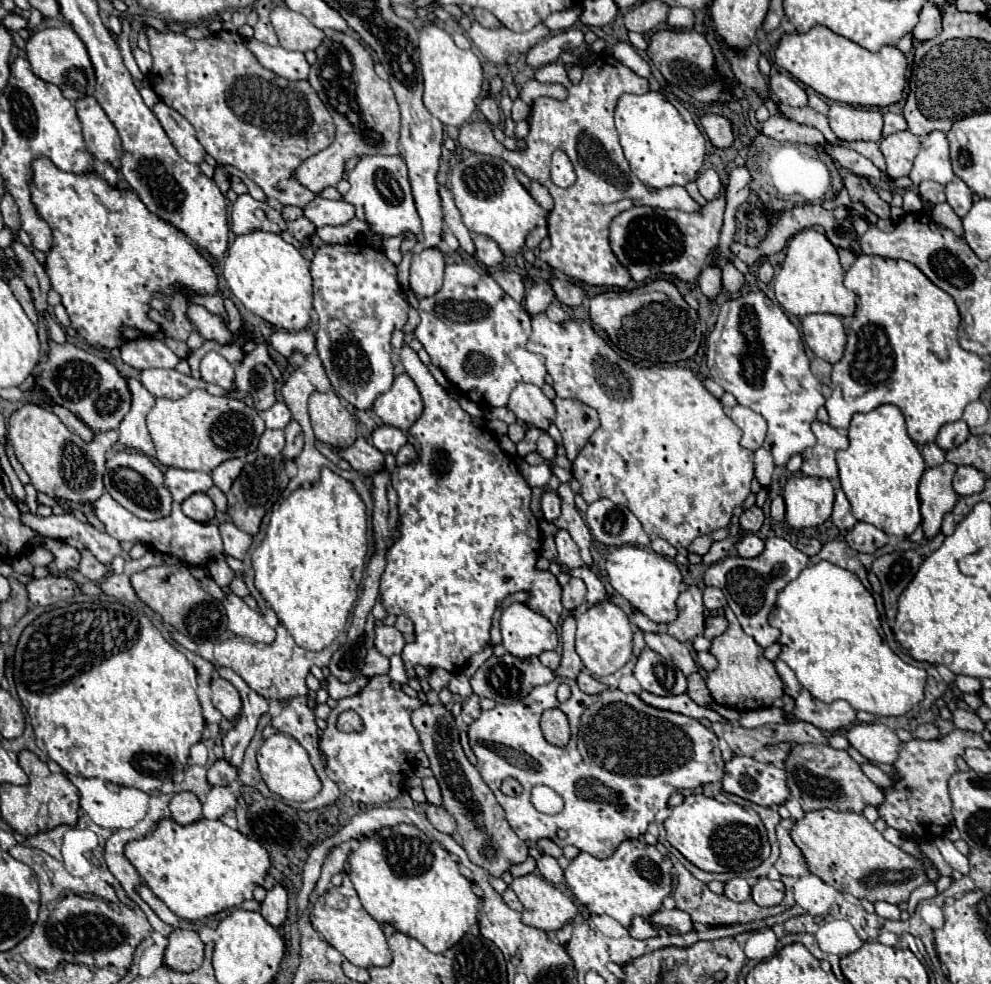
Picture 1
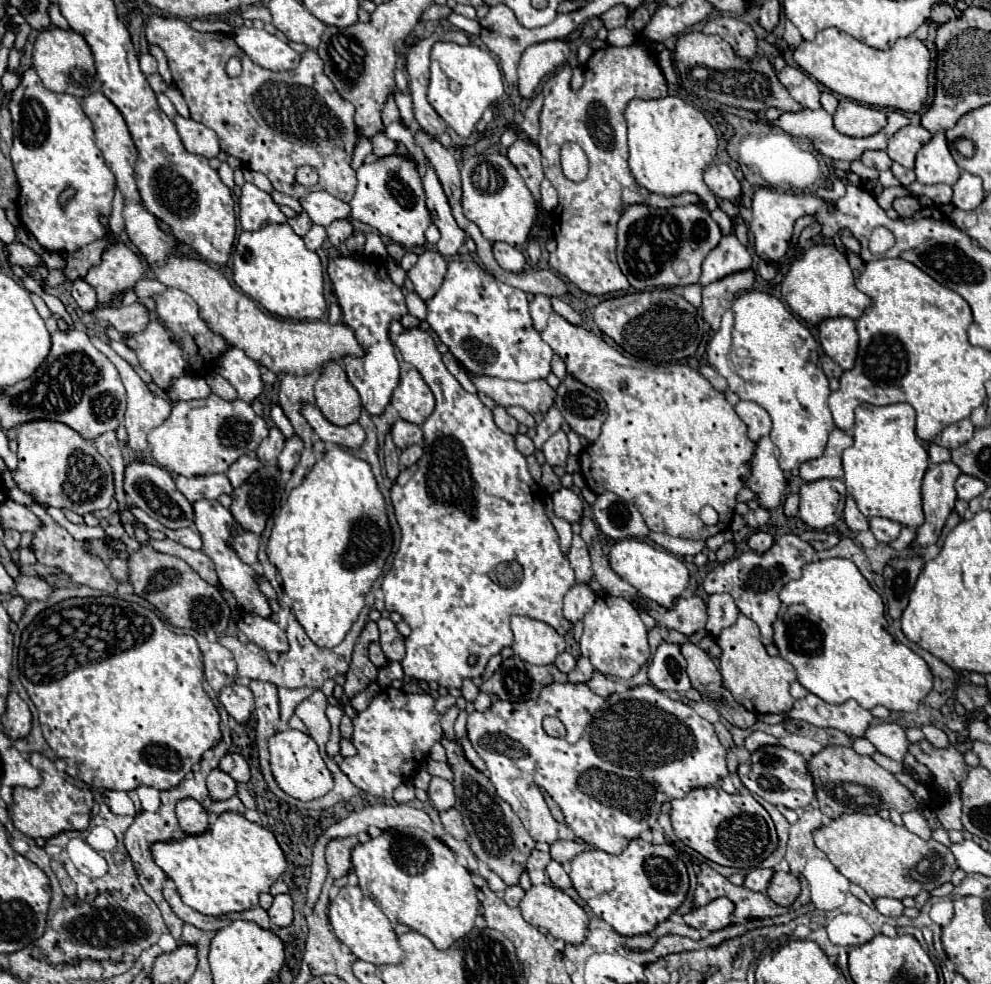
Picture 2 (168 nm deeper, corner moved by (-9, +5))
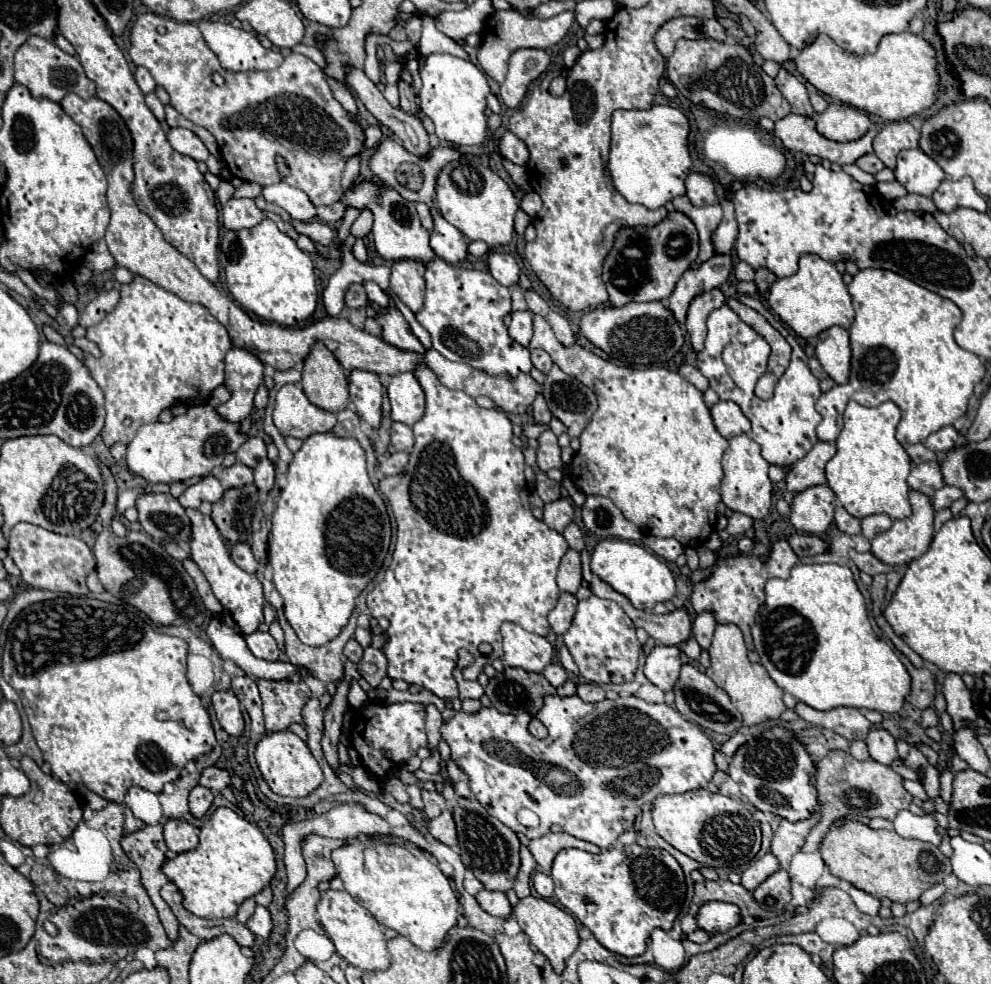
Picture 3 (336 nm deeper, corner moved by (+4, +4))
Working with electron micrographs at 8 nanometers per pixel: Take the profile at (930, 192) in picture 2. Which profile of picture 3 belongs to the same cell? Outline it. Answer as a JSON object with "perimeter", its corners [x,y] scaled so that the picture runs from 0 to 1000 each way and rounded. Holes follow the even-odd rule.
{"perimeter":[[[886,185],[884,191],[896,203],[902,203],[902,201],[908,201],[908,199],[916,197],[916,193],[912,193],[912,189],[908,189],[908,185]]]}

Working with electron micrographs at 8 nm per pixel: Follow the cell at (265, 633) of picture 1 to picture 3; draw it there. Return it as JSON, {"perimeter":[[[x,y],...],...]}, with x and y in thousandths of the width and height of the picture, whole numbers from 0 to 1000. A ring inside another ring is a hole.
{"perimeter":[[[254,642],[254,644],[248,644],[246,646],[252,663],[258,667],[258,669],[266,669],[266,671],[281,671],[283,667],[283,661],[281,661],[281,654],[279,650],[270,644],[270,642]]]}

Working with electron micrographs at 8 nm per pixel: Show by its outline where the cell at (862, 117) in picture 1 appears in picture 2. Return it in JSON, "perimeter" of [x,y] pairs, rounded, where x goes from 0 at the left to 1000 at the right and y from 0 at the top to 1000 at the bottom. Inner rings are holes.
{"perimeter":[[[849,101],[843,113],[843,131],[857,139],[877,139],[887,135],[895,125],[889,111],[869,107],[861,101]]]}

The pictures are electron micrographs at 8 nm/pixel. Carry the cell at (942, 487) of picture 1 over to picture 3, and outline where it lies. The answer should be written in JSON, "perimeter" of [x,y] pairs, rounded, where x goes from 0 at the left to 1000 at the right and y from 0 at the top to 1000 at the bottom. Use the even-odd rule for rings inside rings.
{"perimeter":[[[918,498],[918,512],[920,512],[920,524],[916,524],[912,528],[902,528],[902,533],[896,541],[892,541],[880,549],[880,563],[886,565],[894,573],[908,575],[916,569],[922,569],[928,563],[932,563],[940,551],[940,543],[942,543],[940,506],[936,506],[934,502],[928,502],[926,498]]]}

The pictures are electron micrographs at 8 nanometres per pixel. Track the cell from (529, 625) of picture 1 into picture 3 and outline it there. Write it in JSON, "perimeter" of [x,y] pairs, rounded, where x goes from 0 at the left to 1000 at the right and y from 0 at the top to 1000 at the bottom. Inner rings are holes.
{"perimeter":[[[519,632],[507,634],[509,667],[507,673],[517,679],[529,679],[533,683],[547,683],[557,673],[557,654],[539,642],[529,640]]]}

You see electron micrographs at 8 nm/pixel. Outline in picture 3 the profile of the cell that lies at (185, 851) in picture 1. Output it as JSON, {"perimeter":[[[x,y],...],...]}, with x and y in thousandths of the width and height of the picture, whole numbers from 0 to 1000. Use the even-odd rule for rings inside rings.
{"perimeter":[[[220,821],[202,843],[200,860],[186,868],[178,868],[176,872],[168,872],[163,886],[182,904],[184,921],[192,929],[198,929],[202,933],[236,933],[240,927],[240,921],[248,913],[258,911],[264,902],[272,898],[272,894],[279,888],[279,876],[276,876],[276,866],[268,850],[258,839],[248,835],[244,829],[240,829],[232,821]]]}

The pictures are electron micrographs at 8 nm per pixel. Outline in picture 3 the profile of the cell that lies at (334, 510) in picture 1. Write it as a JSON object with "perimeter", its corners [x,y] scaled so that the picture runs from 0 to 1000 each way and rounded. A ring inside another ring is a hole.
{"perimeter":[[[315,441],[297,461],[291,474],[289,494],[285,496],[272,535],[270,569],[276,577],[276,598],[287,608],[287,626],[299,646],[311,657],[331,654],[349,636],[359,606],[377,589],[394,555],[394,526],[369,480],[369,461],[361,447],[335,441]]]}

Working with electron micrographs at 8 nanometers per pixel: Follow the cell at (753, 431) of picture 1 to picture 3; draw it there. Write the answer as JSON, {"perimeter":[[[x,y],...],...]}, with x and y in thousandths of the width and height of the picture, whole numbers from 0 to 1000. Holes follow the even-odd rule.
{"perimeter":[[[725,409],[723,413],[716,415],[720,431],[725,435],[725,439],[731,445],[741,445],[745,441],[753,441],[757,439],[757,429],[755,425],[751,425],[747,413],[743,413],[743,409]]]}

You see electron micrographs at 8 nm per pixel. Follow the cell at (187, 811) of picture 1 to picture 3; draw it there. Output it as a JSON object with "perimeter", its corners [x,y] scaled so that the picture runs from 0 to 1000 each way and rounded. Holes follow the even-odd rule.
{"perimeter":[[[170,831],[165,837],[165,854],[176,868],[194,864],[200,858],[200,841],[196,841],[188,833]]]}

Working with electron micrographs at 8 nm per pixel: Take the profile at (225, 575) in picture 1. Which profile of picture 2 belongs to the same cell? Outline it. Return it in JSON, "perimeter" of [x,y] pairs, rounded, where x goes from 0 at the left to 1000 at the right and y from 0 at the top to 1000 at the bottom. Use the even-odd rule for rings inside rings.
{"perimeter":[[[199,509],[199,513],[195,513],[195,517],[197,517],[197,536],[205,550],[203,560],[217,572],[223,595],[235,603],[235,607],[239,609],[245,623],[255,623],[255,625],[271,629],[275,621],[271,617],[269,607],[261,601],[261,592],[259,592],[261,582],[257,582],[249,572],[245,572],[241,568],[241,564],[231,556],[233,536],[235,536],[235,523],[231,521],[231,517],[227,517],[221,509]]]}

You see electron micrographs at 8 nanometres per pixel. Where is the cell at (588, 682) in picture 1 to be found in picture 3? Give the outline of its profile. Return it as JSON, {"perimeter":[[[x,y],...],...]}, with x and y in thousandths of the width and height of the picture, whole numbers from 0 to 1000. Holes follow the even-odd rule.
{"perimeter":[[[589,693],[589,695],[583,695],[583,707],[589,711],[589,713],[605,713],[609,711],[609,701],[603,697],[603,695],[595,695],[595,693]]]}

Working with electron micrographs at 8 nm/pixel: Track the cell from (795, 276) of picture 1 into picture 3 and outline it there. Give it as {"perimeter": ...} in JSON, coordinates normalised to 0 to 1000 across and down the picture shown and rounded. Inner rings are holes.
{"perimeter":[[[811,258],[801,280],[785,283],[777,291],[775,311],[809,343],[819,343],[838,331],[856,333],[862,325],[860,301],[850,287],[850,278],[840,266],[834,266],[823,258]]]}

